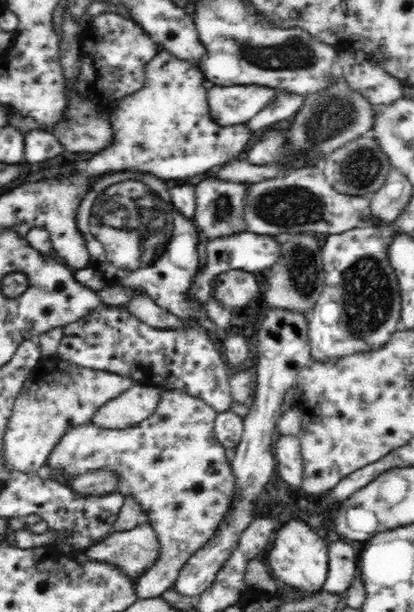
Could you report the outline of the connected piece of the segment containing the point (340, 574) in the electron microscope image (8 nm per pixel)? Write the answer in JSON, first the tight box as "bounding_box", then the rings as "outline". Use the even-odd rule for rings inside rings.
{"bounding_box":[320,538,359,592],"outline":[[[331,538],[329,540],[329,572],[320,592],[345,592],[351,586],[353,579],[359,575],[358,560],[359,550],[349,546],[347,540]]]}

